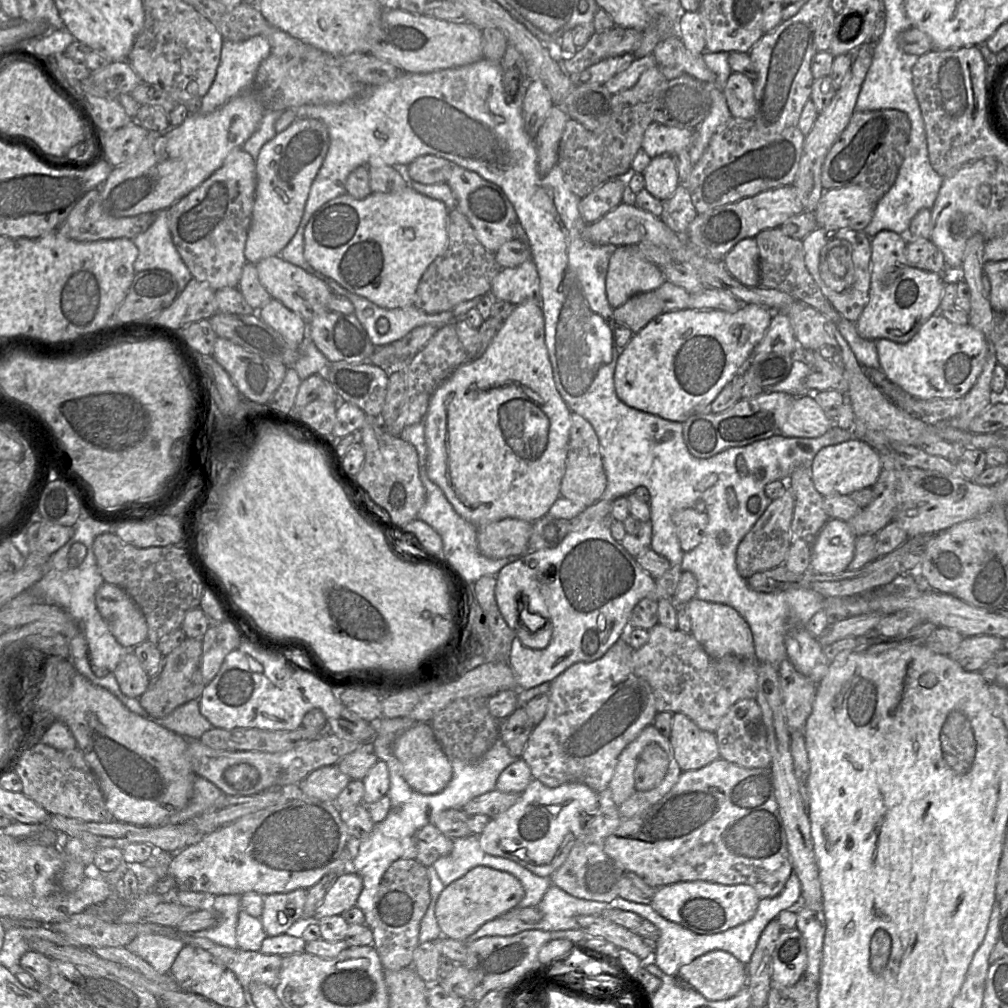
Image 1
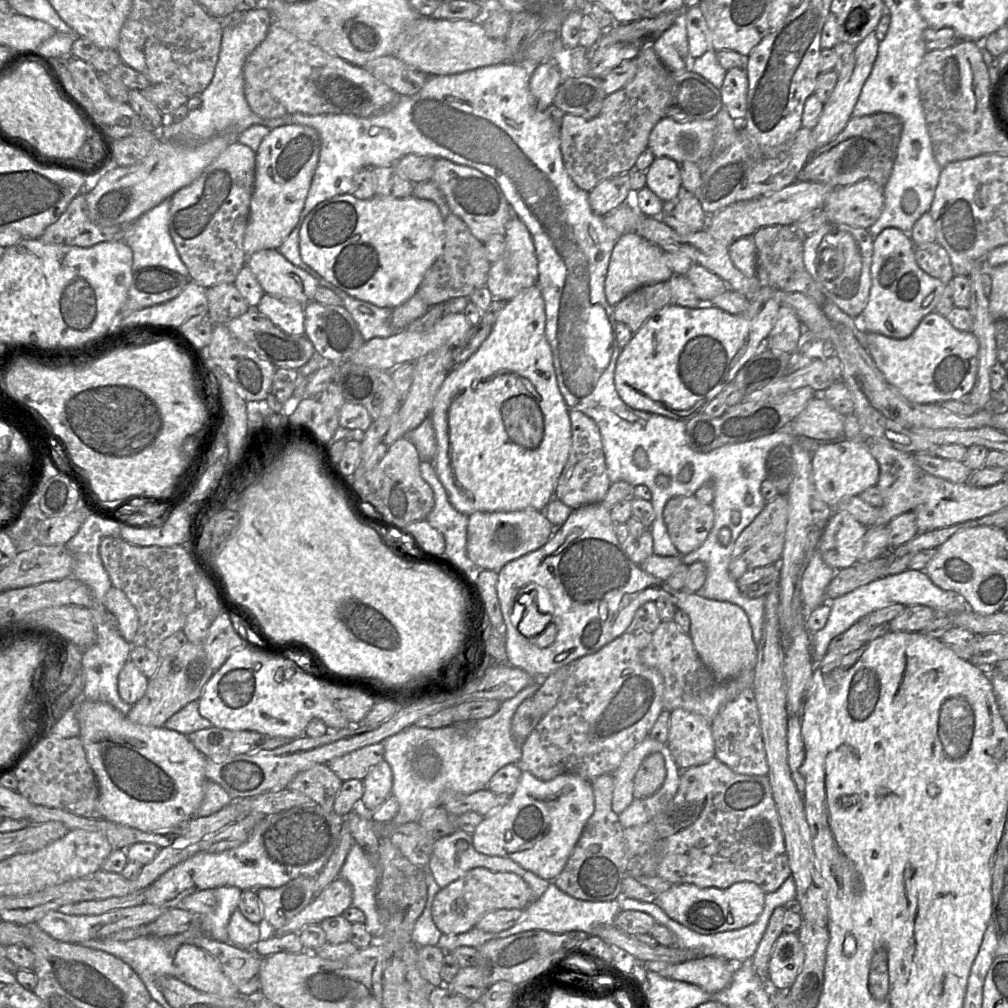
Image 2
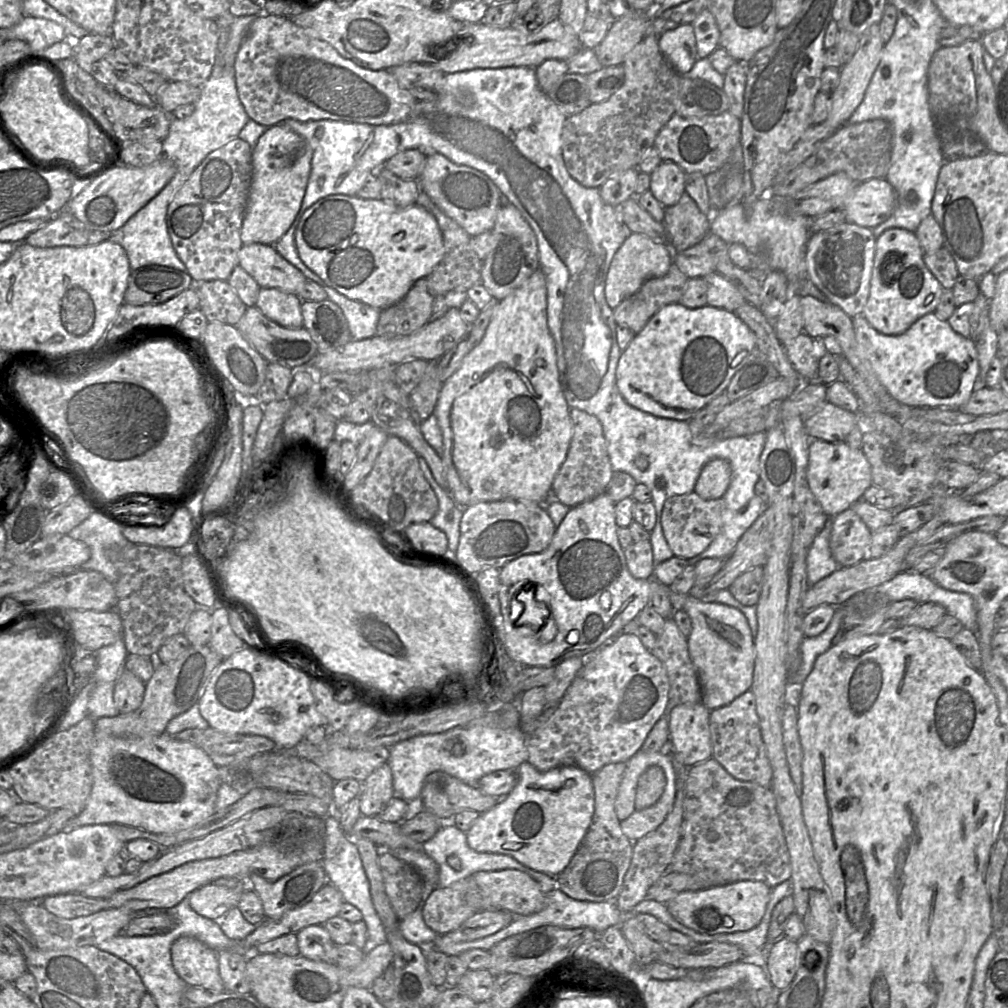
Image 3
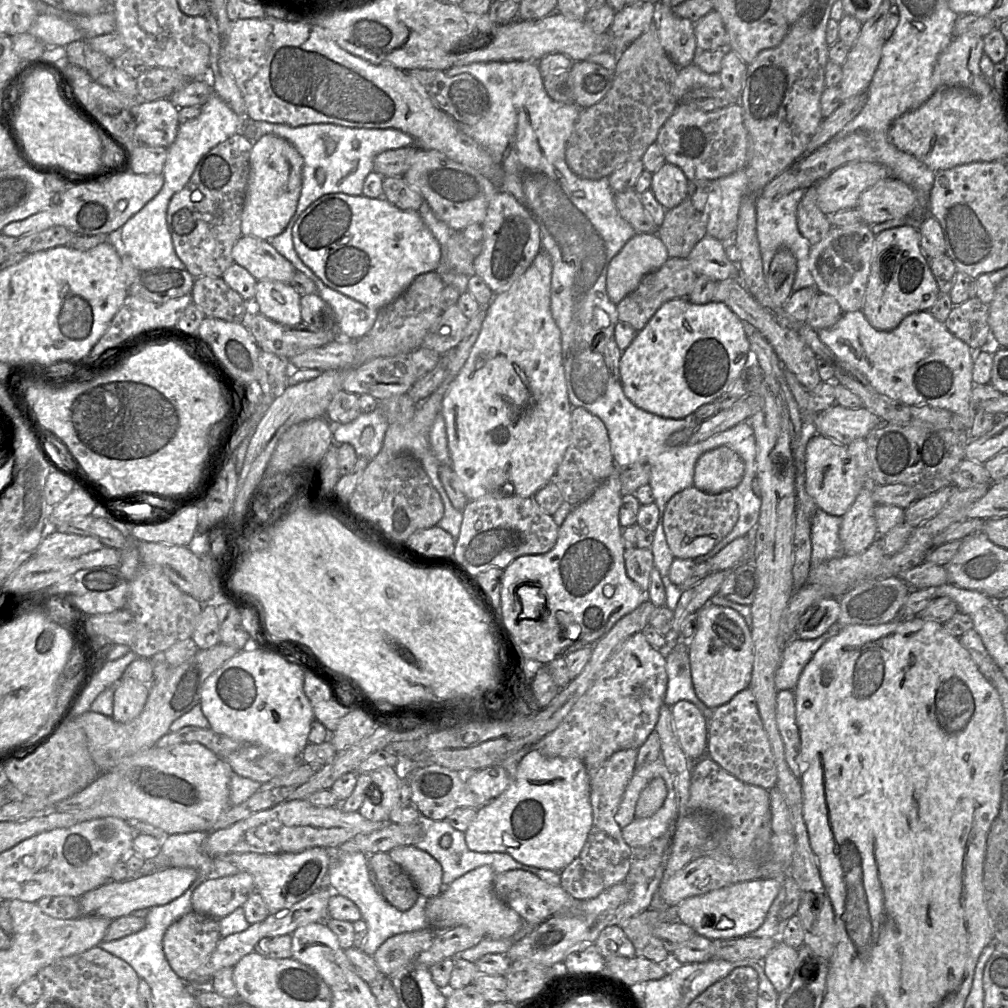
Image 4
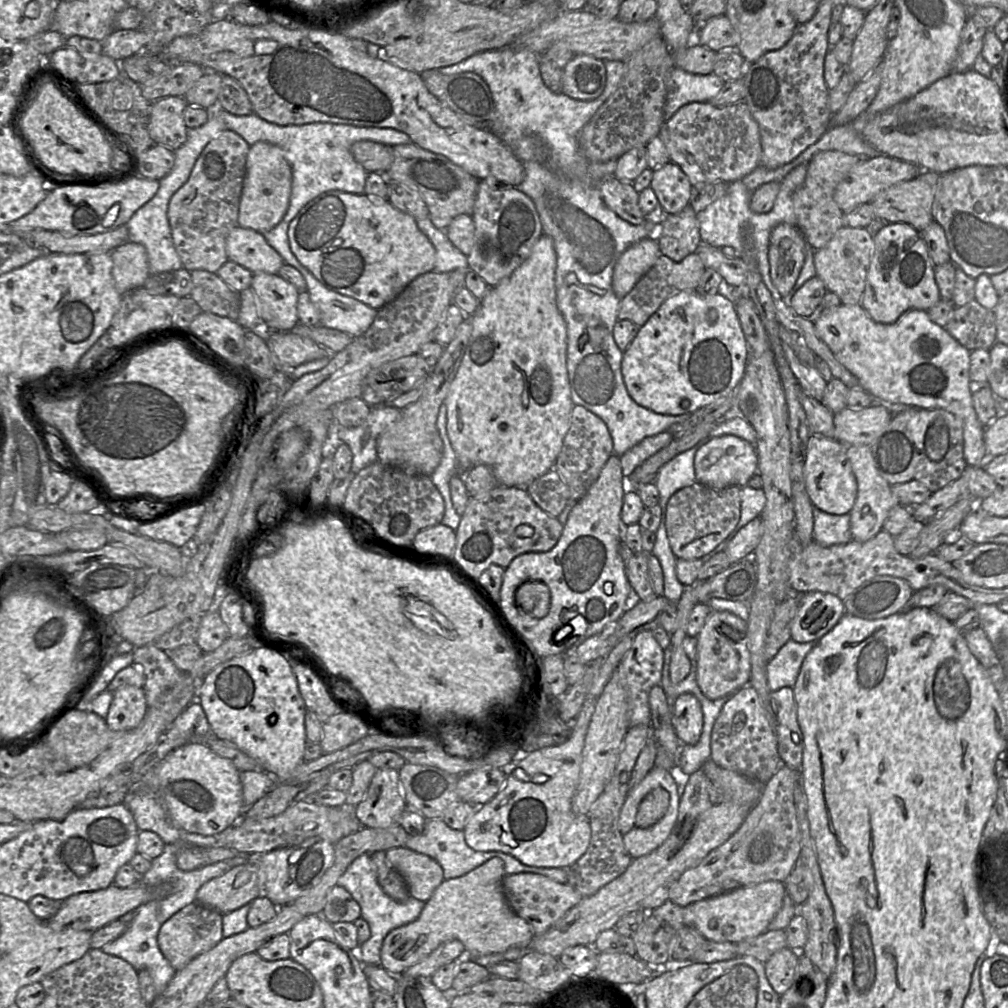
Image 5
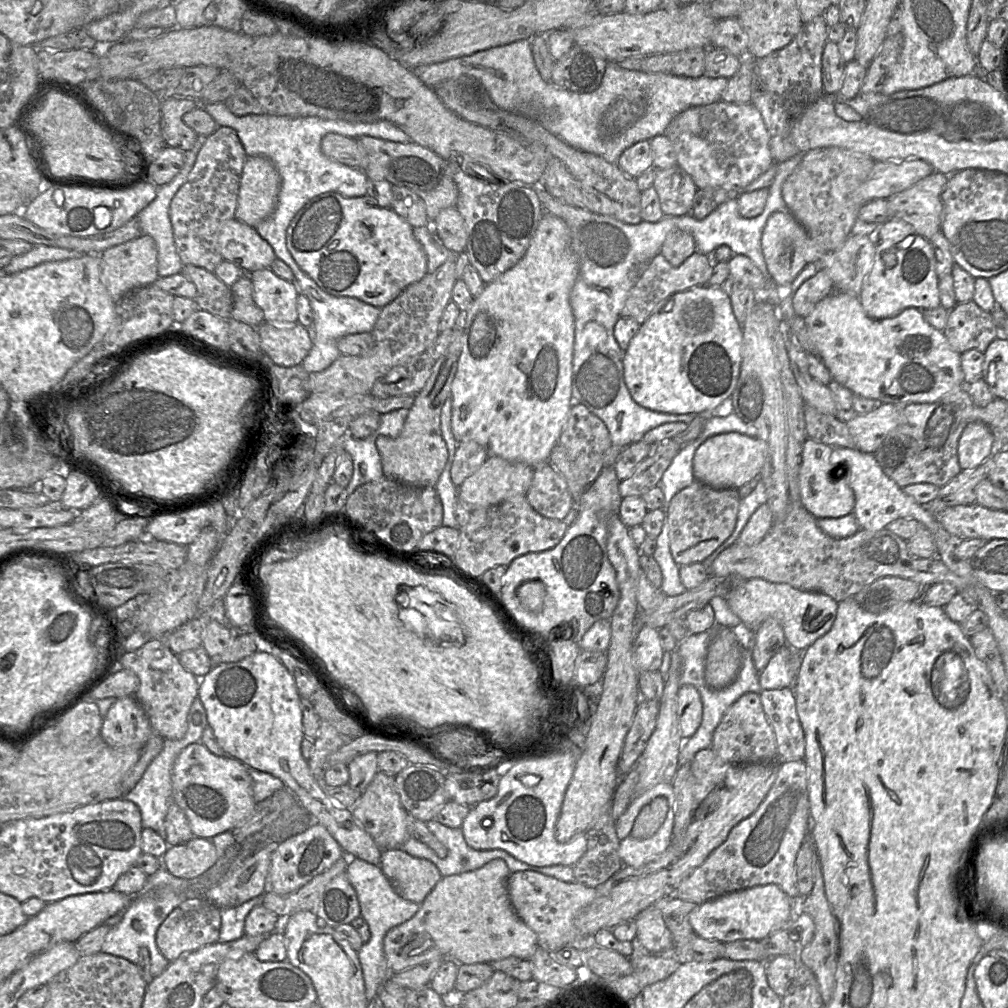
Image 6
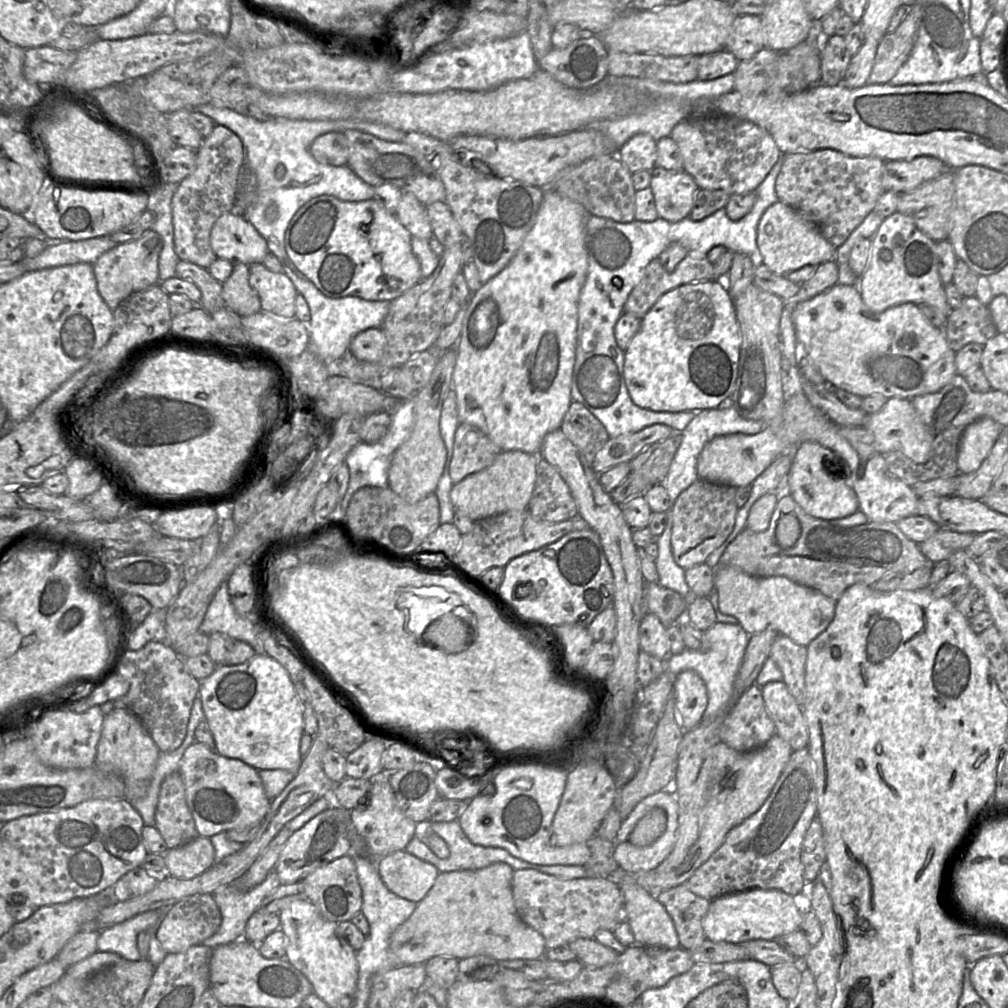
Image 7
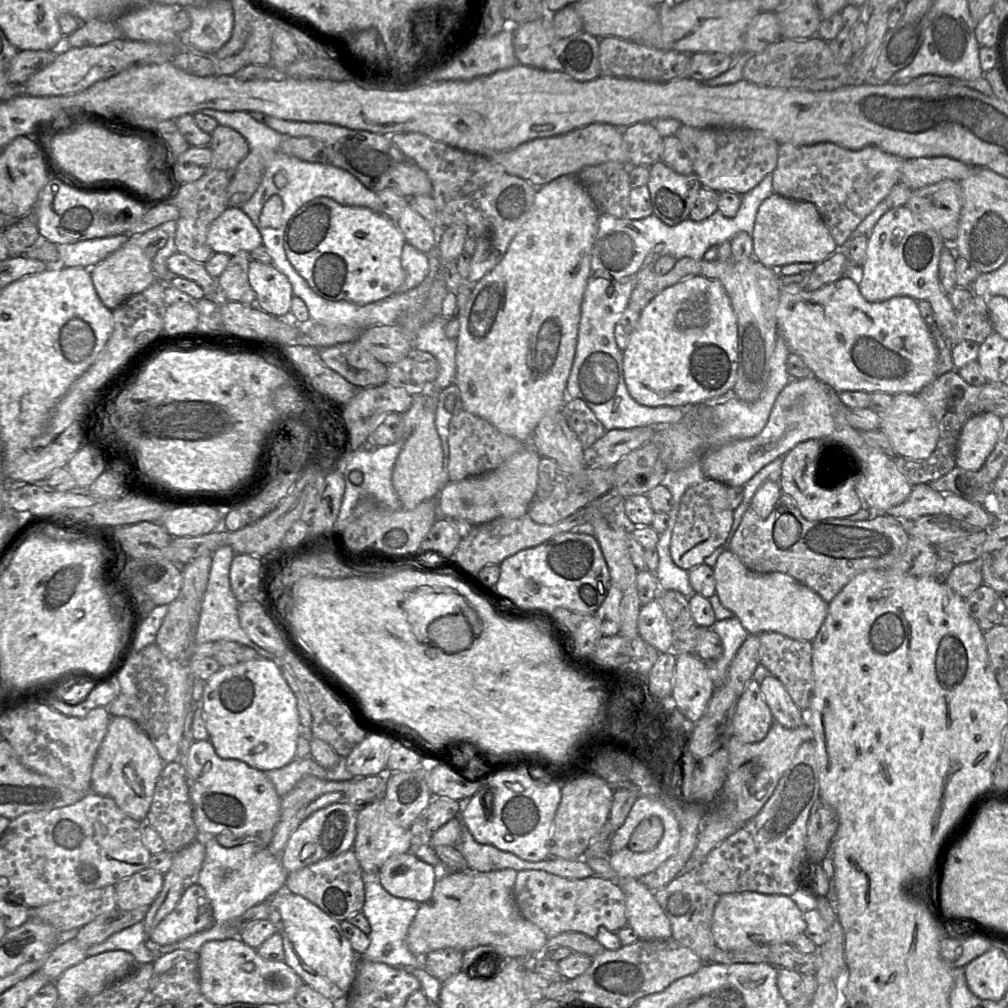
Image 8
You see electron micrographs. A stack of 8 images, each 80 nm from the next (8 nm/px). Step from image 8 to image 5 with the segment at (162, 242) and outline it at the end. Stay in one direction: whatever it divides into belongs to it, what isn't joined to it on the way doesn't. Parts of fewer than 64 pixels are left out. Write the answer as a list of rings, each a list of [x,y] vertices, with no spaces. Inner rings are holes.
[[[125,241],[110,255],[111,274],[120,295],[143,286],[150,273],[147,252],[142,244]]]

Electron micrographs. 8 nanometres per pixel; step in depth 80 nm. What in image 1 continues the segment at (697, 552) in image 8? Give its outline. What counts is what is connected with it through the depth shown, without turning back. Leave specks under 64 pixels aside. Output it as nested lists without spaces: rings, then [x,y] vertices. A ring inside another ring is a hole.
[[[686,508],[675,511],[672,514],[672,521],[680,547],[686,553],[696,548],[702,541],[708,524],[708,516],[695,508]]]

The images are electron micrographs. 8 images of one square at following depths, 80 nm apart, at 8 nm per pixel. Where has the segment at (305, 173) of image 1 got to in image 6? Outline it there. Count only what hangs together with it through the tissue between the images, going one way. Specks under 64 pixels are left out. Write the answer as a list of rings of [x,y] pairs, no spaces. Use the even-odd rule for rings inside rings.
[[[263,156],[247,158],[242,172],[235,218],[256,227],[275,210],[281,177],[274,164]]]

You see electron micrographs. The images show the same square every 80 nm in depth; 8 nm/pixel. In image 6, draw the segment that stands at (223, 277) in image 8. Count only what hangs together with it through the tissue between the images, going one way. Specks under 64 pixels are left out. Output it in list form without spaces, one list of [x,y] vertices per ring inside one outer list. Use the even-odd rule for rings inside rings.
[[[243,273],[230,288],[233,296],[231,318],[249,324],[252,327],[258,327],[264,323],[264,312],[254,300],[250,275]]]

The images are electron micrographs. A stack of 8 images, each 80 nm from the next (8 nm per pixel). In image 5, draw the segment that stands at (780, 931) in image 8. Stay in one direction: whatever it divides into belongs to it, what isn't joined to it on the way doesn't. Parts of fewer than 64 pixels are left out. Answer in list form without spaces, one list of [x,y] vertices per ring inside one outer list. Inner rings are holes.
[[[775,880],[742,886],[685,906],[683,924],[697,930],[706,940],[738,943],[767,931],[781,909],[785,893],[783,882]]]

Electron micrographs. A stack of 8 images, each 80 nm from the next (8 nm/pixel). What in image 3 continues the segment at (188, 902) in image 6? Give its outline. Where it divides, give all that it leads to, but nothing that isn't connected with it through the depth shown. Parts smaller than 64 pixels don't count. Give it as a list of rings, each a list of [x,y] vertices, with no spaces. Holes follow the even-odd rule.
[[[181,936],[171,946],[171,959],[173,968],[188,986],[203,988],[205,990],[222,993],[225,991],[219,974],[217,951],[189,936]]]

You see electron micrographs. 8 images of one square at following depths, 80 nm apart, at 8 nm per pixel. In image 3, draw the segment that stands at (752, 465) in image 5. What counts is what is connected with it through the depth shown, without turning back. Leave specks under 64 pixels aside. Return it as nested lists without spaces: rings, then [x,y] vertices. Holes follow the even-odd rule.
[[[713,459],[702,468],[694,491],[705,500],[721,498],[731,481],[731,466],[723,459]]]

